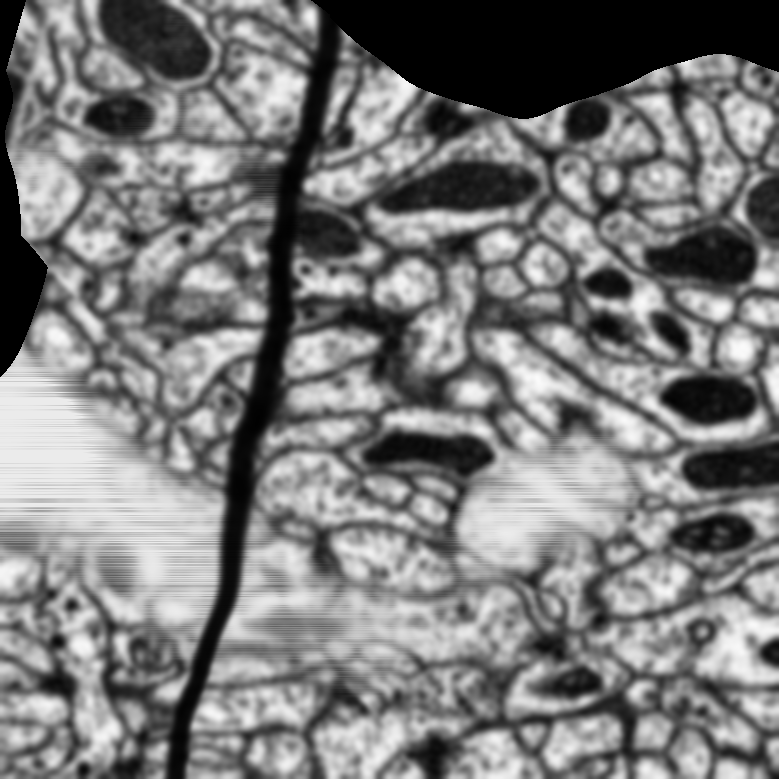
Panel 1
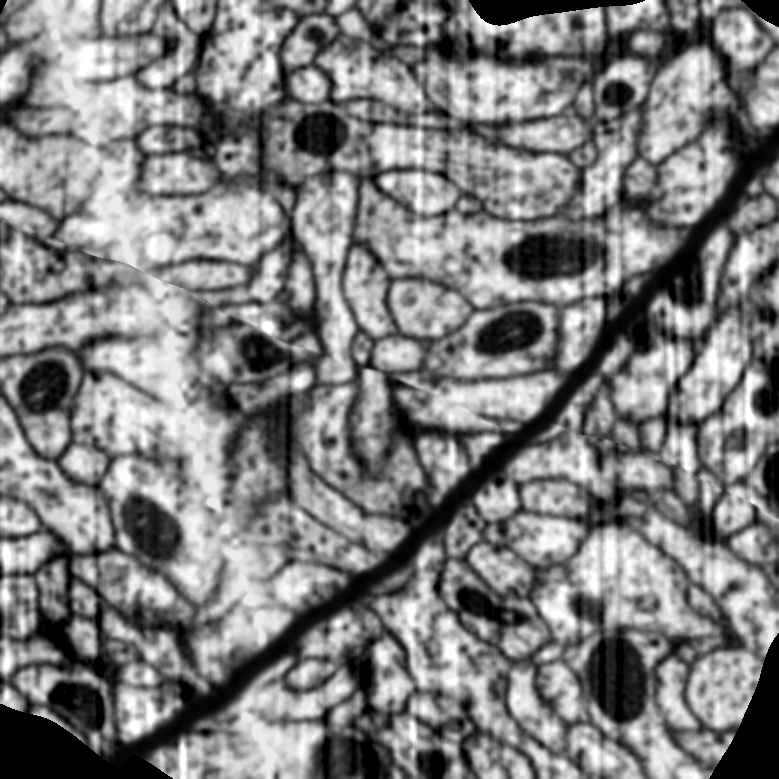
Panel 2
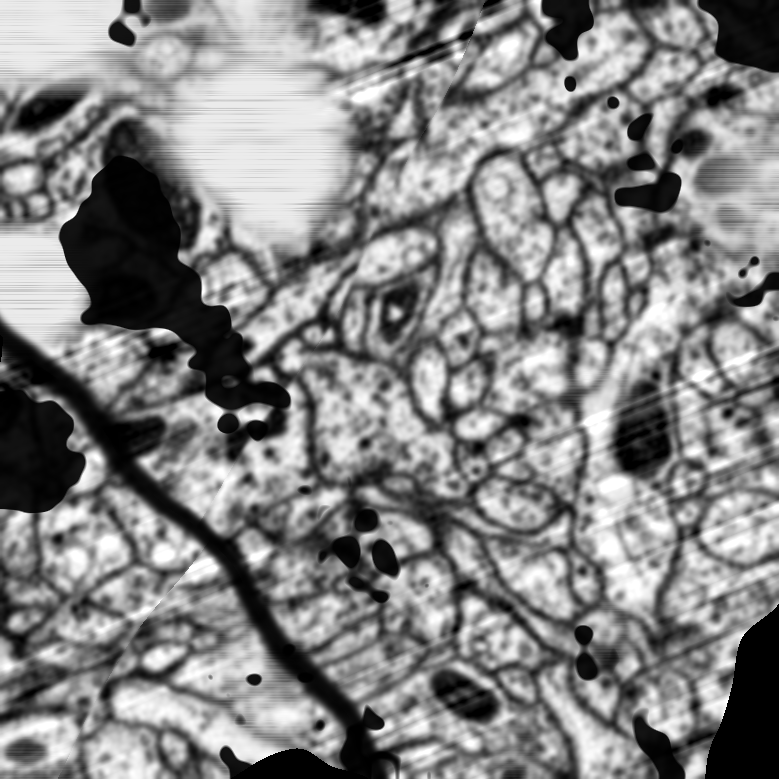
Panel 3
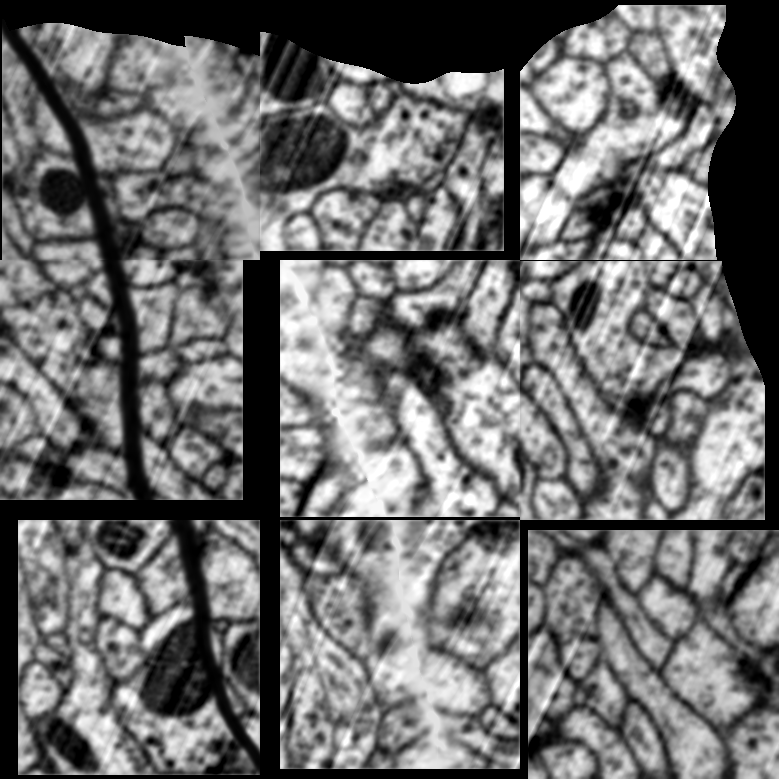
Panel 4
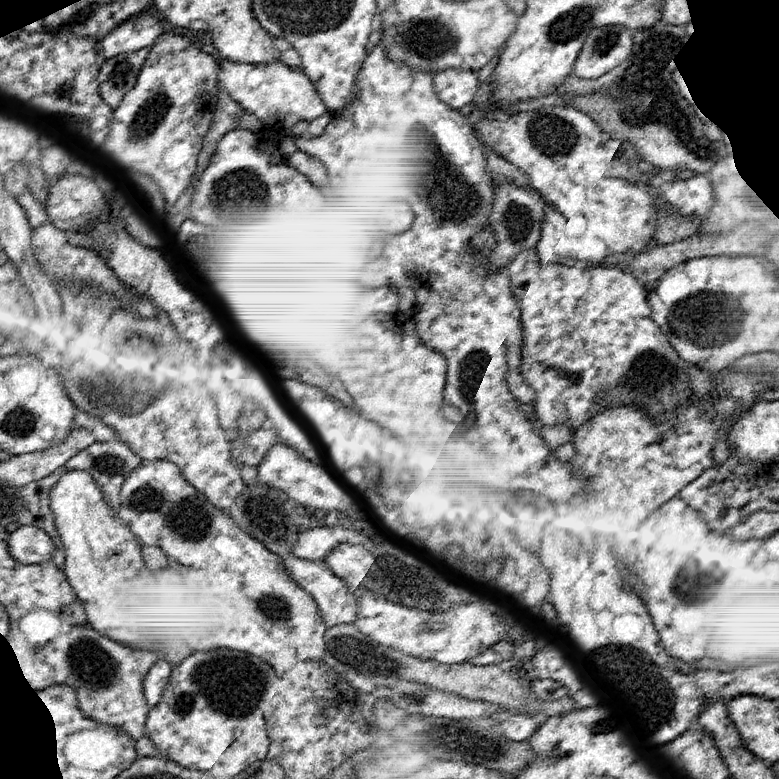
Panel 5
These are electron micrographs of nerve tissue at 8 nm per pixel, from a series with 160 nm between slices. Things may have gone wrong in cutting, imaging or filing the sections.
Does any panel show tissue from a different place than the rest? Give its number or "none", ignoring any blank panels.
5

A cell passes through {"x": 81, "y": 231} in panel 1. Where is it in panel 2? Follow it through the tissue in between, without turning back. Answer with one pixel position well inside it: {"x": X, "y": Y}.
{"x": 672, "y": 673}

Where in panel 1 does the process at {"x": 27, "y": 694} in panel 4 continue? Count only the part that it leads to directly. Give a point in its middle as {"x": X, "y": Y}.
{"x": 572, "y": 738}

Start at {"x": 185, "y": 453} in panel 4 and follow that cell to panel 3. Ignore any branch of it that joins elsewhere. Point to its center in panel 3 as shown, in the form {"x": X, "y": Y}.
{"x": 352, "y": 329}

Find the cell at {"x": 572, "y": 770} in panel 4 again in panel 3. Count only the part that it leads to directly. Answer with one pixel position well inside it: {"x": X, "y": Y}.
{"x": 34, "y": 593}

